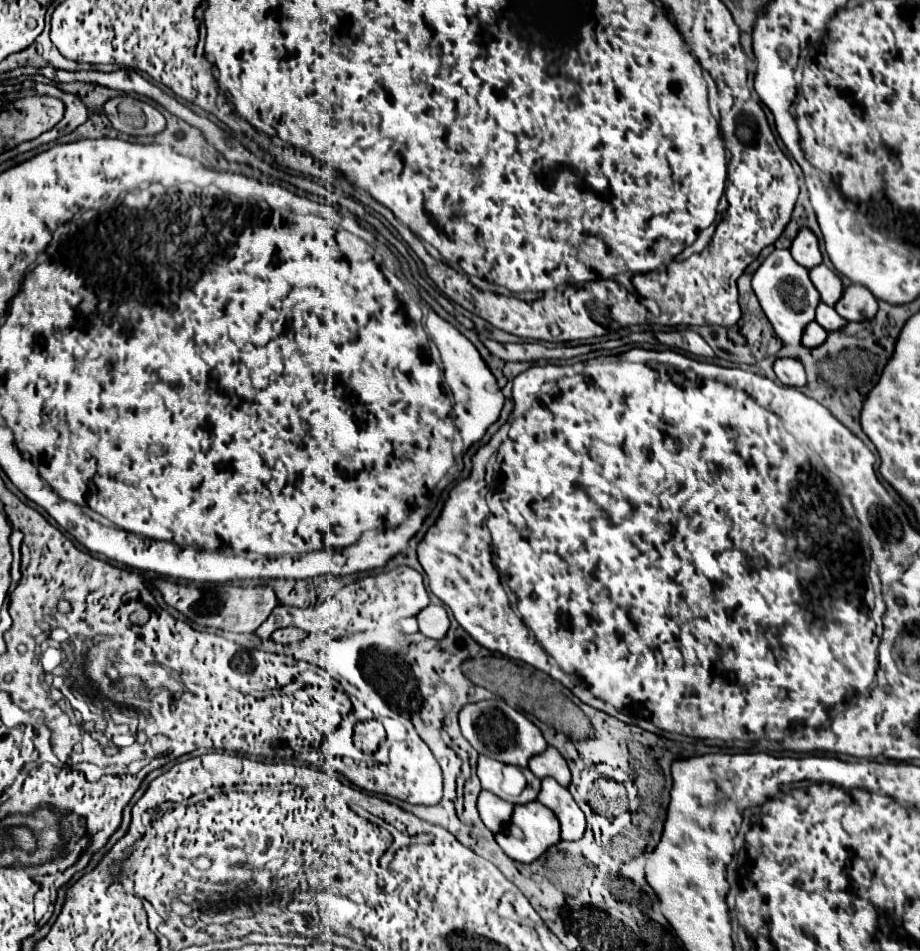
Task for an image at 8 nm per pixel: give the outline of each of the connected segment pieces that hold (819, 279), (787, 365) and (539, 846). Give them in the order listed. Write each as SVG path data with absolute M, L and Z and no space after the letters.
M822 263L822 265L816 265L816 267L810 269L810 279L812 279L814 287L820 291L822 301L826 305L834 307L836 301L842 297L842 291L844 291L840 277Z
M776 359L774 361L774 373L788 387L804 387L806 385L804 367L796 359Z
M538 801L516 805L512 813L512 825L526 835L526 845L536 845L536 851L546 851L560 841L560 825L556 815Z

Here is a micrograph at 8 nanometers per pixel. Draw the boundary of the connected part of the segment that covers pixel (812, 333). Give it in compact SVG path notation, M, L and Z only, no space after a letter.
M812 321L806 327L804 335L802 335L802 345L806 345L806 347L818 347L818 345L822 345L826 341L826 337L828 337L826 329L820 327L816 321Z

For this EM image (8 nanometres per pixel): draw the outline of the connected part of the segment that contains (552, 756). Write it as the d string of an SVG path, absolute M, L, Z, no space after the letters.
M548 747L544 753L532 757L528 769L538 779L554 777L562 787L568 787L570 785L570 779L572 779L570 769L568 769L568 763L566 763L566 759L560 755L560 751L556 747Z

